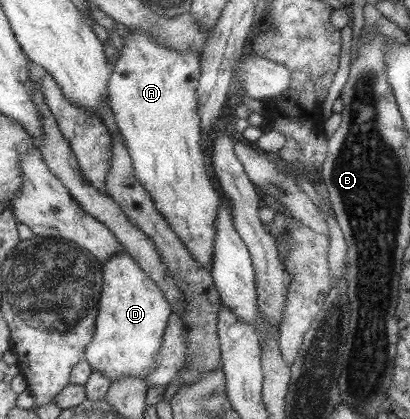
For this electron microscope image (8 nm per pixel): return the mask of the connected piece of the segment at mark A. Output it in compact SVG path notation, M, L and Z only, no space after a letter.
M132 28L123 41L122 48L119 51L118 58L112 68L111 79L108 83L108 97L110 97L109 106L112 114L114 114L114 122L118 127L120 136L124 138L124 144L127 145L128 153L131 161L134 163L135 177L146 187L146 190L154 199L155 208L163 214L164 221L171 226L179 240L187 248L191 257L196 260L202 268L211 269L212 259L215 255L215 239L216 239L216 219L219 217L220 197L214 191L212 183L208 181L208 171L206 171L206 163L202 157L202 149L200 149L200 122L198 113L199 99L197 98L197 89L199 89L199 79L202 75L200 70L200 57L196 56L194 50L173 50L164 48L164 46L156 44L154 40L148 36L148 33L140 28Z

